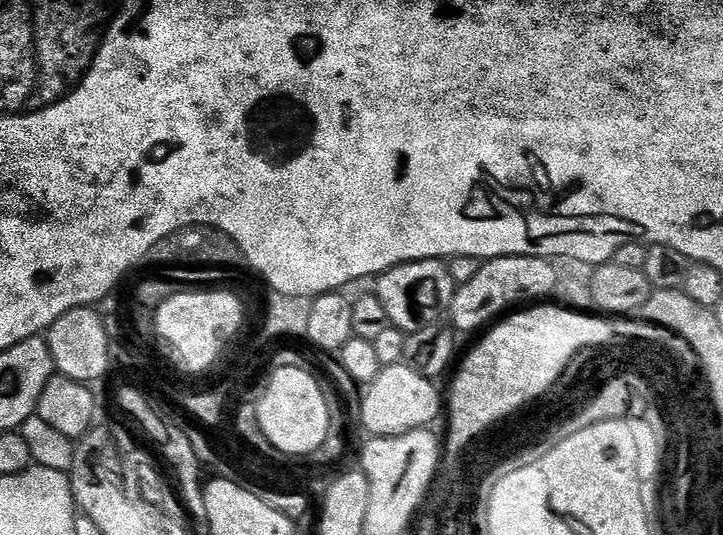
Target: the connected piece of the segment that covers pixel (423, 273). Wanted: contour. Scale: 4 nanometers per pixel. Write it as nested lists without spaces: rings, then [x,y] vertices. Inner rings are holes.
[[[415,260],[409,264],[400,264],[397,268],[391,268],[384,272],[375,281],[374,295],[380,299],[382,306],[386,306],[386,314],[391,327],[405,334],[412,332],[424,332],[427,328],[435,329],[440,319],[449,315],[452,307],[452,299],[456,297],[457,285],[450,278],[450,270],[444,260]]]

